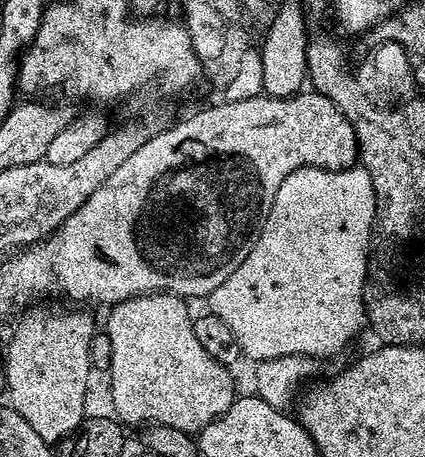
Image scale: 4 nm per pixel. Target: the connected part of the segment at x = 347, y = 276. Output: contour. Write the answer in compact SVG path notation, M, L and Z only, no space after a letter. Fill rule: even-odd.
M356 165L347 168L346 171L326 171L320 167L302 167L289 173L289 177L281 181L271 202L271 207L267 211L267 218L264 219L263 226L259 228L257 238L252 242L251 250L241 261L241 265L237 265L237 269L233 269L233 273L229 273L229 277L225 277L225 281L221 281L221 285L217 285L217 289L213 289L213 293L206 296L205 303L211 306L208 307L210 314L221 317L221 321L225 321L229 329L233 329L233 337L237 337L240 352L246 358L248 355L251 361L289 357L290 355L316 357L315 355L337 354L358 333L359 326L364 326L365 323L363 291L359 287L359 279L363 279L363 250L371 245L371 228L374 225L375 190L371 172L366 167Z

